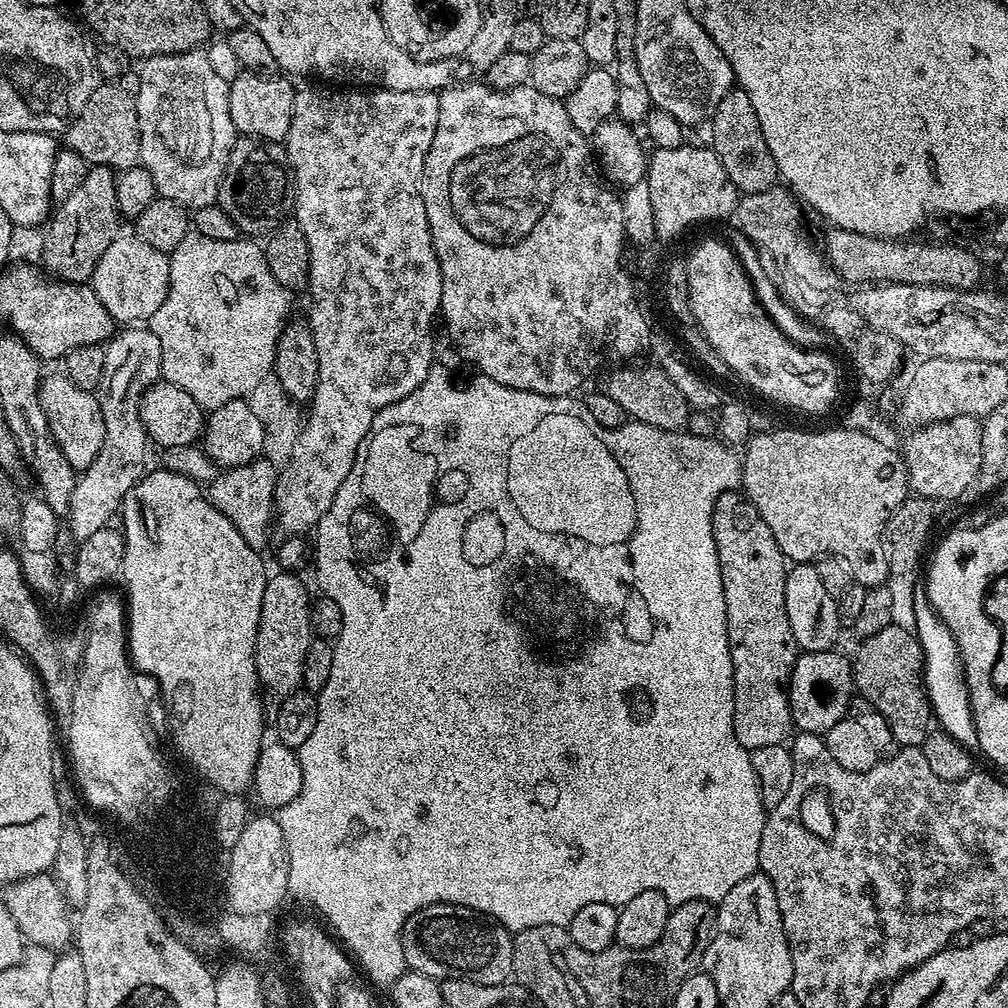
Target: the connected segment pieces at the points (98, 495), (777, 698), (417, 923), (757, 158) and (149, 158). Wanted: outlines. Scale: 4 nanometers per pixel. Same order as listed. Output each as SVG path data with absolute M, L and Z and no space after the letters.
M128 326L123 330L125 332L117 331L113 335L112 339L107 341L103 345L105 352L105 370L101 376L101 382L98 387L98 395L100 397L100 409L102 410L102 422L106 426L106 434L102 438L102 450L98 450L98 458L94 458L94 462L90 462L90 466L79 473L76 489L74 494L70 498L70 506L68 507L68 514L66 517L66 523L68 523L67 529L72 532L73 538L76 542L81 542L89 538L89 536L109 527L113 523L112 515L119 513L123 509L127 499L132 494L132 487L135 484L139 484L142 477L145 475L146 467L144 468L144 459L148 456L148 448L150 449L150 441L148 438L148 432L144 429L144 423L142 422L142 414L140 413L140 399L146 394L146 390L151 384L157 383L161 379L160 371L162 370L162 342L158 342L158 334L152 332L151 327L148 326Z
M743 491L723 492L712 515L714 542L722 570L726 598L726 626L734 670L734 734L749 750L778 746L793 731L788 682L798 649L786 618L786 578L789 565L770 534L770 526L758 514Z
M431 904L406 918L402 930L402 954L405 965L411 971L432 976L437 981L466 978L469 982L502 984L512 976L512 937L513 933L503 928L497 920L484 916L481 912L475 912L466 906Z
M733 87L732 91L726 94L726 98L718 102L710 127L712 127L711 147L722 162L730 182L734 182L737 193L764 192L777 183L778 173L774 154L770 154L766 138L762 138L758 114L754 114L754 106L750 106L750 98L743 88Z
M193 50L182 53L166 53L161 56L152 56L145 59L139 66L140 68L140 85L135 85L136 105L138 106L138 126L140 127L140 164L154 178L157 197L165 200L172 200L175 204L180 204L185 210L195 210L200 207L210 207L215 205L220 199L220 183L224 177L224 171L230 158L230 150L235 146L238 133L234 122L230 118L230 98L228 97L229 83L218 78L210 64L210 58L207 51Z

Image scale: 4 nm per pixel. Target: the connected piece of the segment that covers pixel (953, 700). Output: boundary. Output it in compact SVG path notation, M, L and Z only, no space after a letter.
M920 582L912 588L912 620L916 640L922 646L924 655L924 685L928 691L928 701L932 703L935 723L946 734L950 734L963 748L975 749L978 745L976 723L972 713L972 703L968 693L968 683L964 677L964 663L954 642L954 634L942 622L928 597L927 583Z

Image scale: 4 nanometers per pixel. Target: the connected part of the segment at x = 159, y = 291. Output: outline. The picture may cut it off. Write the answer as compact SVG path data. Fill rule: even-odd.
M121 235L104 250L90 279L90 286L115 323L138 324L158 310L169 293L169 262L167 253L155 250L140 237Z

